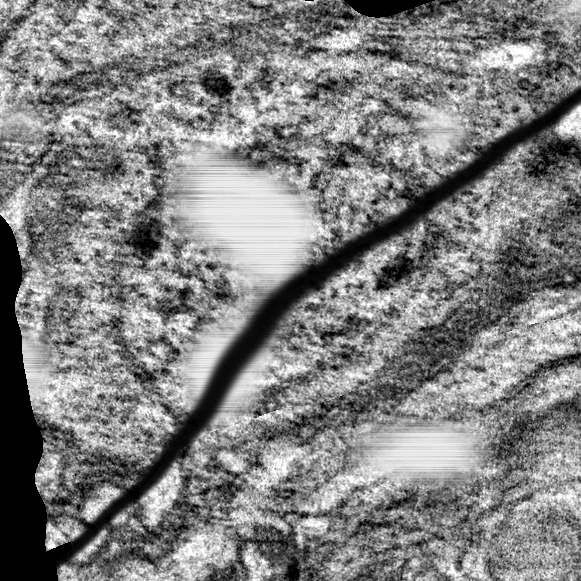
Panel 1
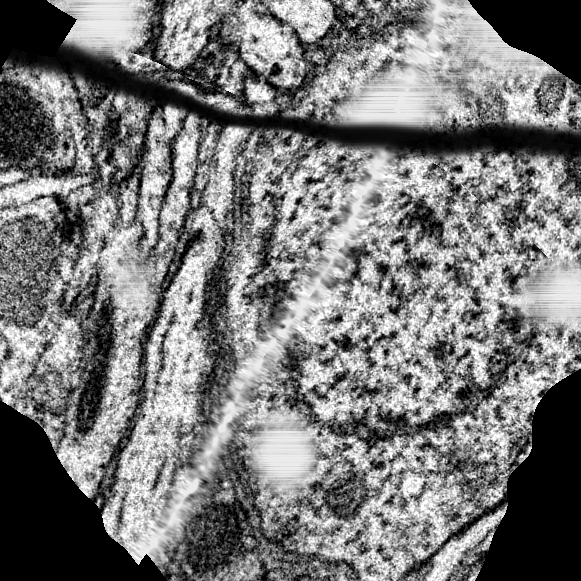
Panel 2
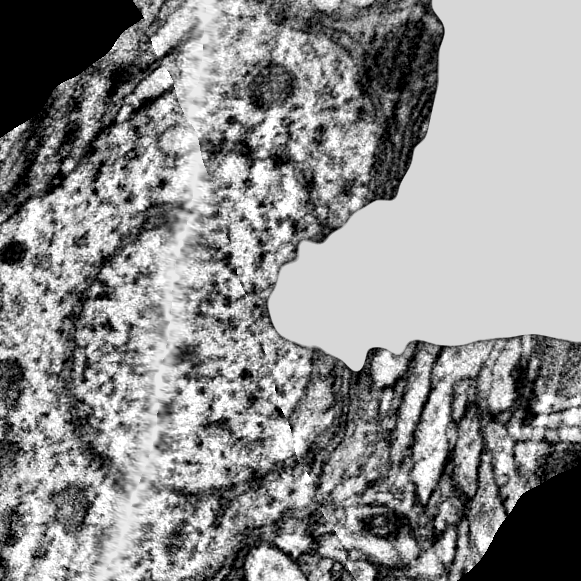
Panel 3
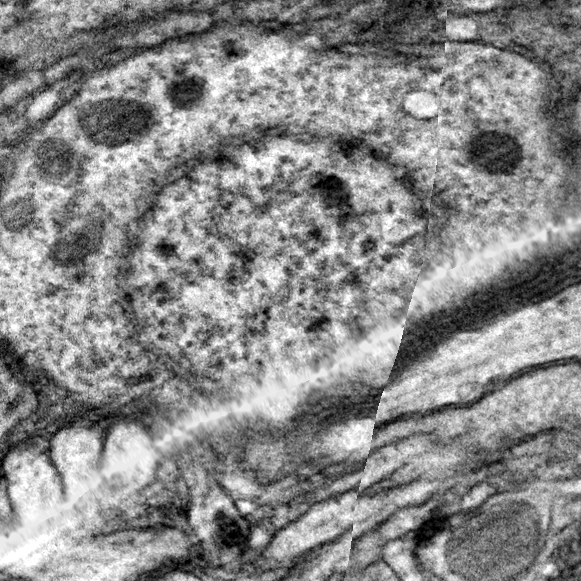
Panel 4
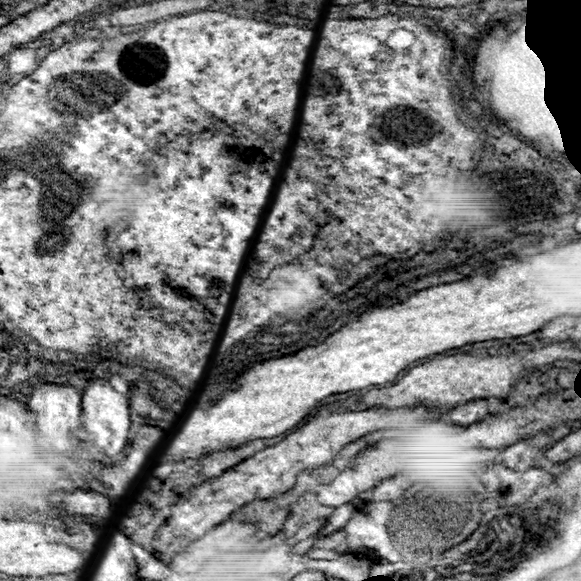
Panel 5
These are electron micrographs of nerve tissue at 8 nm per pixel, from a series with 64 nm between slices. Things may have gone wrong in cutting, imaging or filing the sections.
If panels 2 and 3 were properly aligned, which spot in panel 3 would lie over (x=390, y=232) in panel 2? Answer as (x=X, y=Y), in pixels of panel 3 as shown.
(x=226, y=352)

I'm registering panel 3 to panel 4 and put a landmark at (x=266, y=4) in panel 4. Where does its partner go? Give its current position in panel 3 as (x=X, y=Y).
(x=0, y=197)

